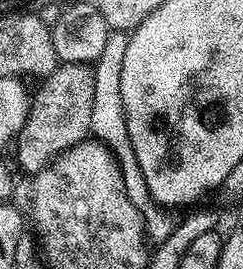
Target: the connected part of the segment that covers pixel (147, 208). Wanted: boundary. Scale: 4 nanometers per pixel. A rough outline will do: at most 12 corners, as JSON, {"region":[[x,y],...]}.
{"region":[[110,30],[93,66],[90,131],[117,159],[127,200],[156,244],[175,222],[149,196],[127,136],[123,52],[129,34]]}

